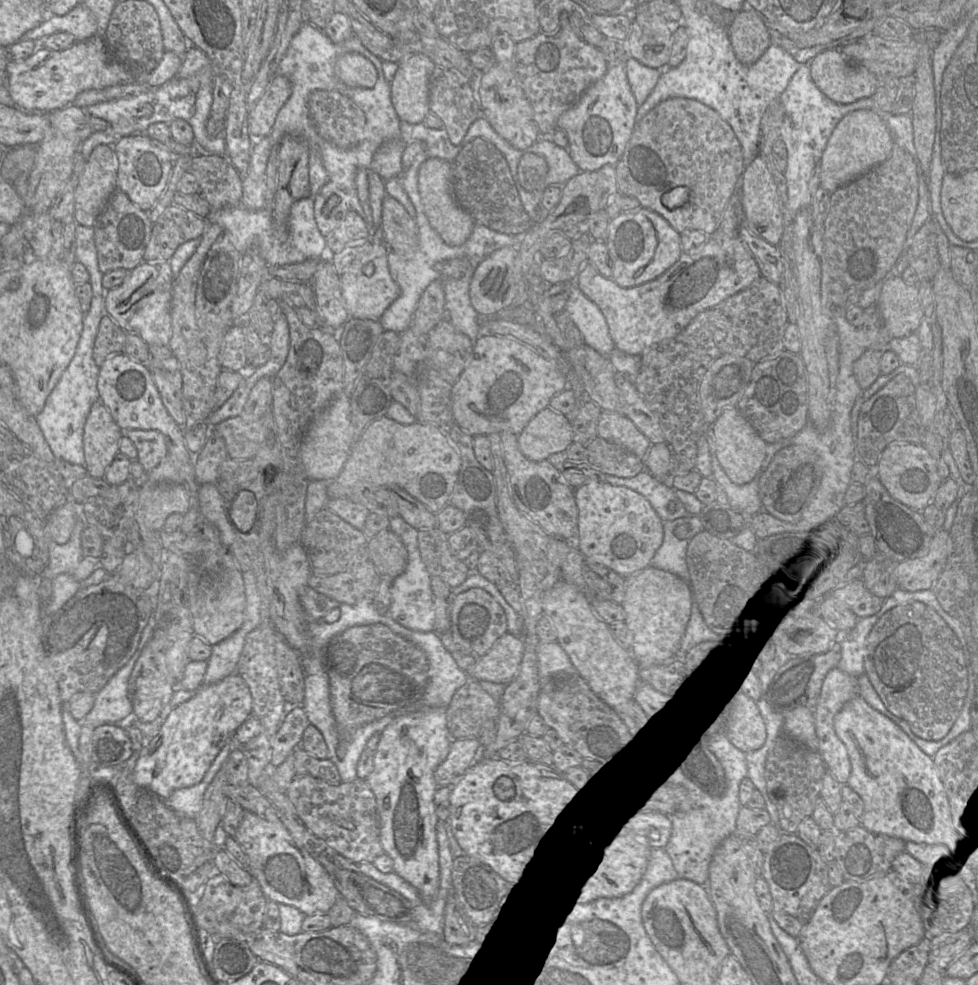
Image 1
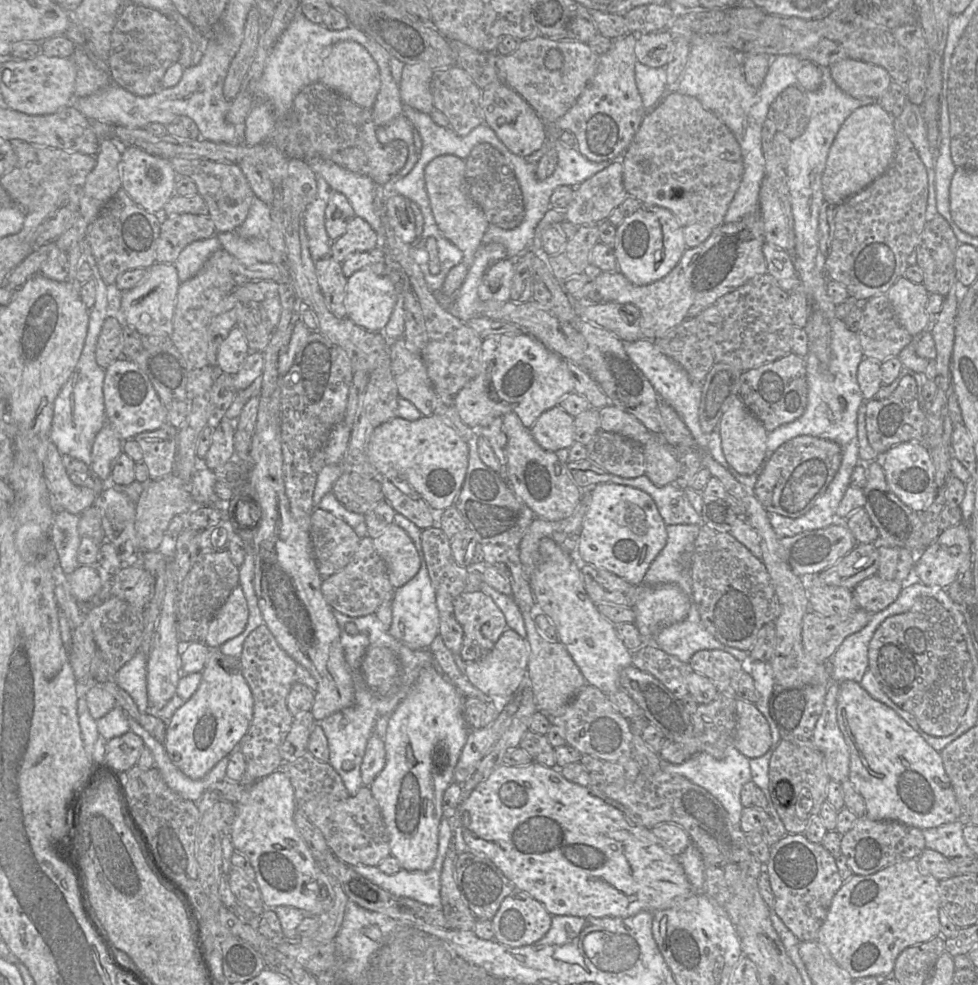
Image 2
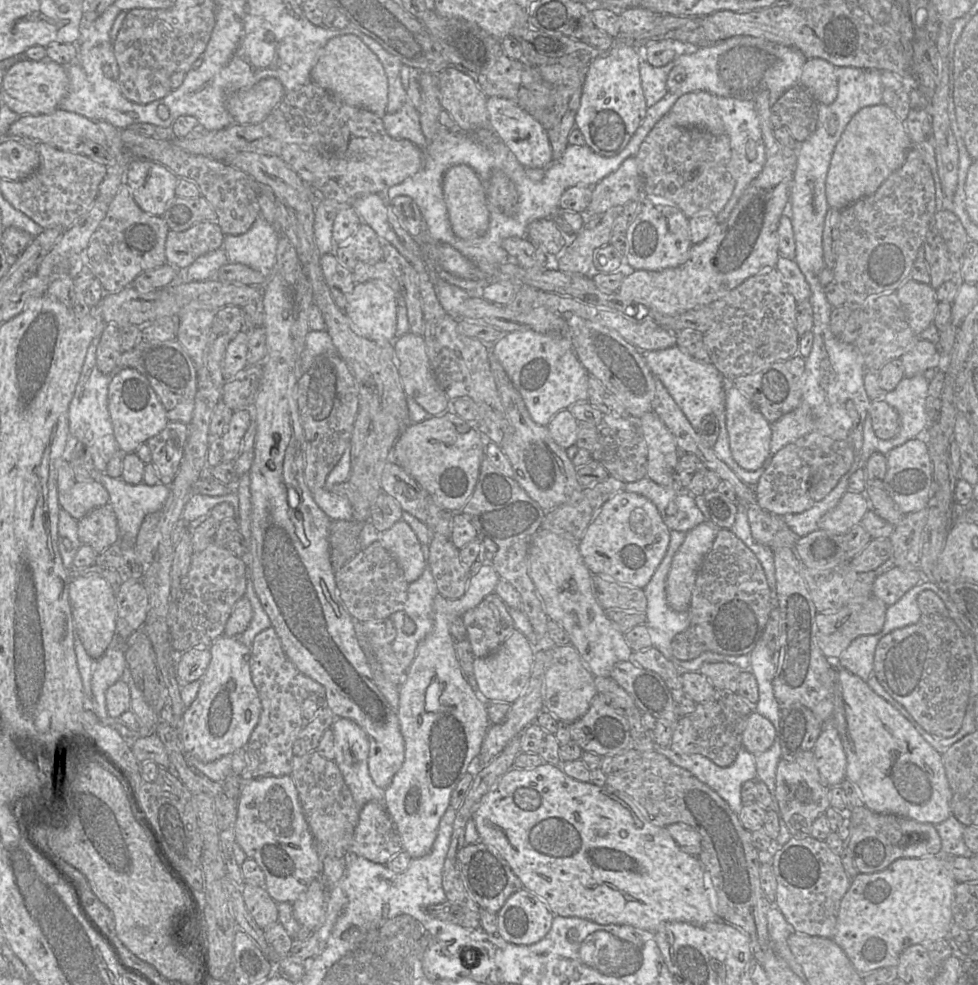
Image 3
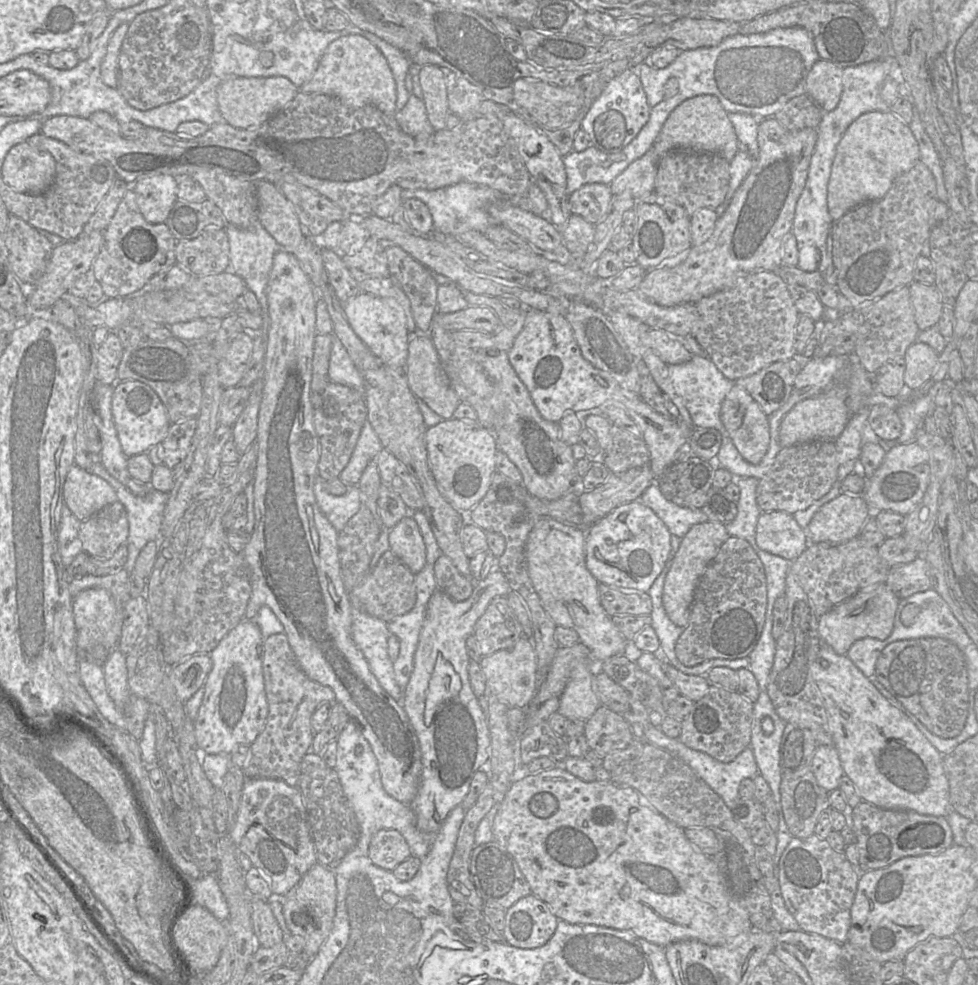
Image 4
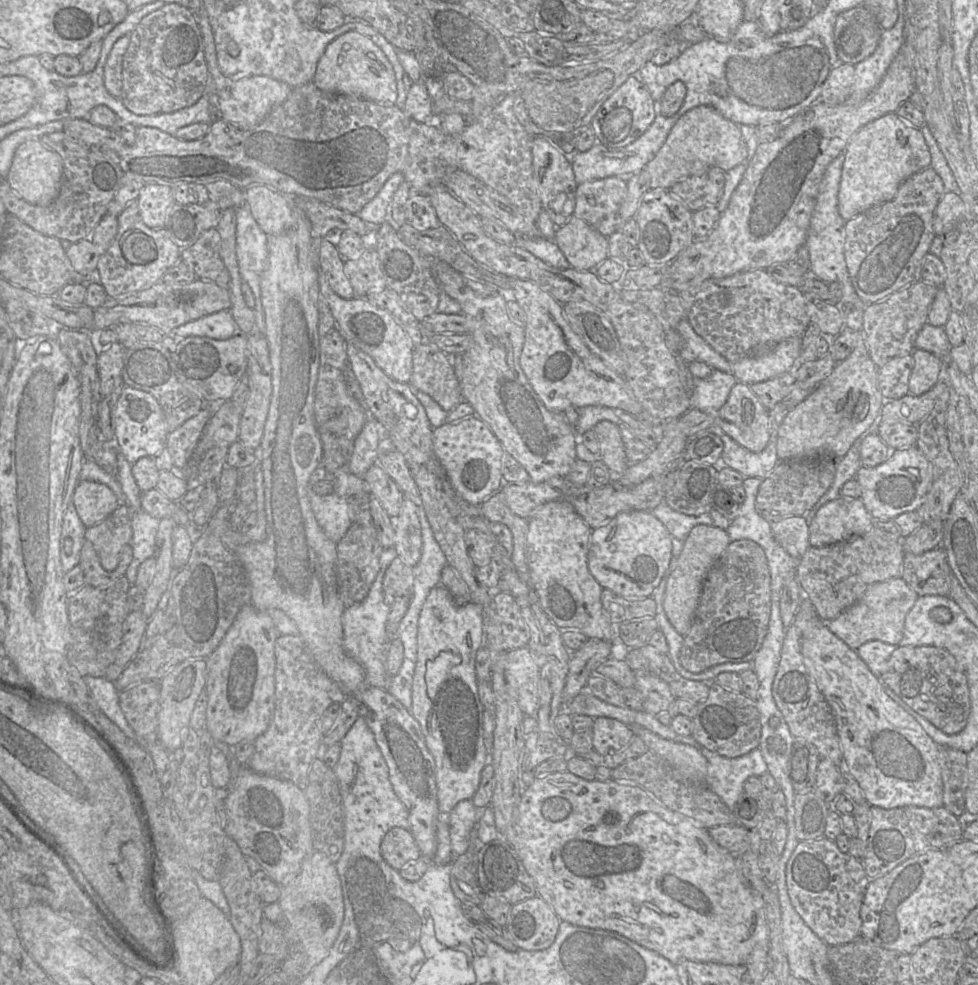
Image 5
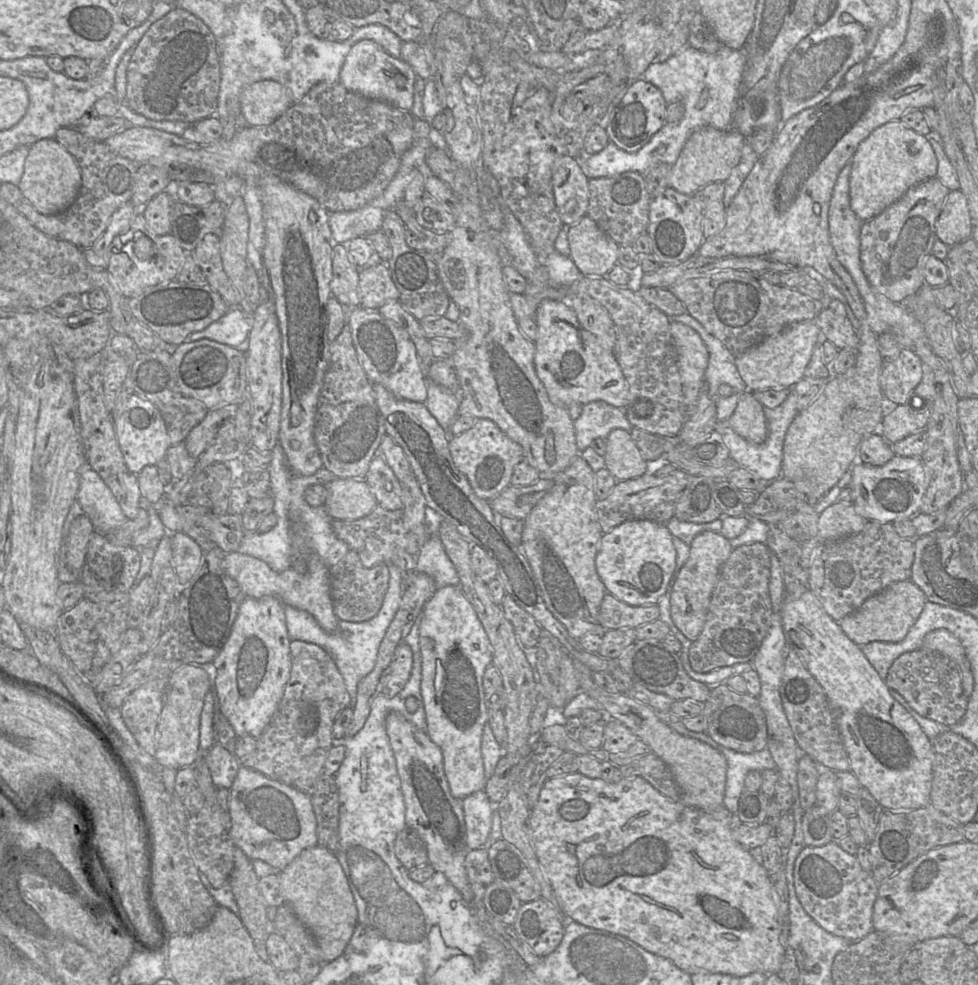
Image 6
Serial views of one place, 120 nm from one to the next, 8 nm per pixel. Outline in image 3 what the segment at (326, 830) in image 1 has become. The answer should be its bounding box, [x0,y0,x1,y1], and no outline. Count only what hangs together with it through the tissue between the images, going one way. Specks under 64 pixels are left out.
[349,801,402,865]

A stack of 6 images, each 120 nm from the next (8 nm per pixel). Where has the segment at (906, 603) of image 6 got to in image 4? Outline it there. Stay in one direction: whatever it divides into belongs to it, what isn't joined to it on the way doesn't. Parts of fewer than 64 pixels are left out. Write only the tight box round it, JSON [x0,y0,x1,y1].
[818,584,900,655]

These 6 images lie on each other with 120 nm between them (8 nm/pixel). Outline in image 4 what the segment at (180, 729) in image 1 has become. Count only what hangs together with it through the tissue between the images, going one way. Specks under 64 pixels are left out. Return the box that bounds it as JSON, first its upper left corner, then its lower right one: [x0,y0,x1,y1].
[193,619,268,754]

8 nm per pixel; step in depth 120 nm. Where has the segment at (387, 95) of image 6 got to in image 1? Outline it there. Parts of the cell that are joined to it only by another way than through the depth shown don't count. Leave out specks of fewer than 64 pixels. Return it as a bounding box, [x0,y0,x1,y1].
[335,52,378,88]

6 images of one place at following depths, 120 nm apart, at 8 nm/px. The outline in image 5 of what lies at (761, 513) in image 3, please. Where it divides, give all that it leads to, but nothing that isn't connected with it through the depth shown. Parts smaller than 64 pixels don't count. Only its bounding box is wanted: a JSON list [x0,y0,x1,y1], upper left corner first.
[770,516,810,559]

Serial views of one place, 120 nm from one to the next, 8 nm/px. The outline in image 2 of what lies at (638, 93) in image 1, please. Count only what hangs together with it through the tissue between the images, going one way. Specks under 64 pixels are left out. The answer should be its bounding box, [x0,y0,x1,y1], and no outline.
[635,63,668,114]

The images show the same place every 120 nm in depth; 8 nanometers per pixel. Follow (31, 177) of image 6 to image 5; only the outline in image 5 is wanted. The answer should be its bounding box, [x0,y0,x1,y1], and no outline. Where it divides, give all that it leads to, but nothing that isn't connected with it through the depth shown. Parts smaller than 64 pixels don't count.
[6,139,63,206]

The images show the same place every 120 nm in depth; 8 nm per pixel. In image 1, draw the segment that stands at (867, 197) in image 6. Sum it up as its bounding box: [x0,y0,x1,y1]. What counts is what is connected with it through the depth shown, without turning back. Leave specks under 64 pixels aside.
[820,109,893,194]

